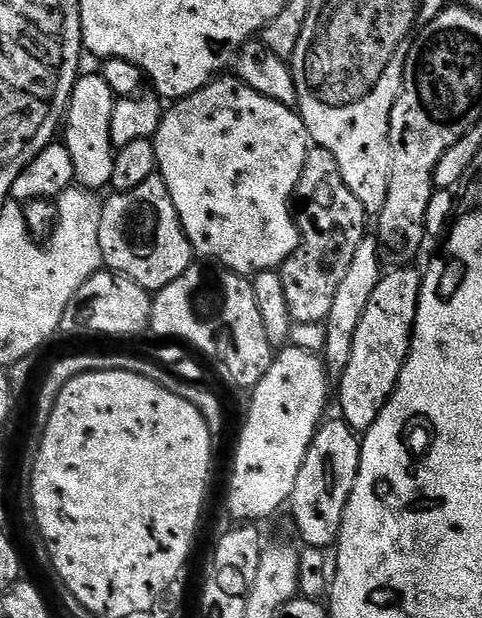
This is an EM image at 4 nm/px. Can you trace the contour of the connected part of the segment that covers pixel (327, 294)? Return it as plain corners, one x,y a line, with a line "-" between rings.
318,145
310,148
303,163
303,175
295,194
295,220
297,231
301,234
301,244
279,270
283,279
283,292
287,295
287,311
295,323
324,323
327,315
331,315
331,302
339,292
339,283
343,283
343,275
347,275
347,267
351,264
359,243
367,236
367,214
363,203
359,203
359,199
351,195
351,187
343,183
339,163
335,163
335,155

